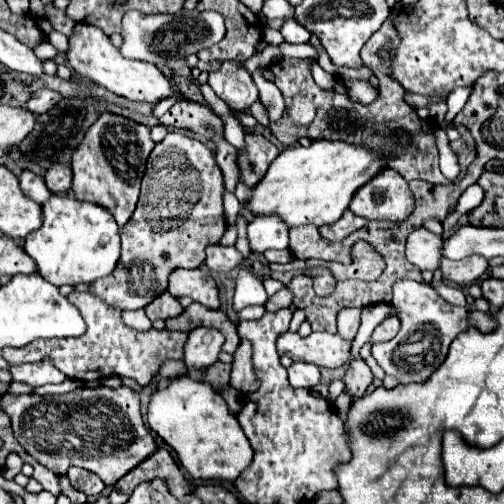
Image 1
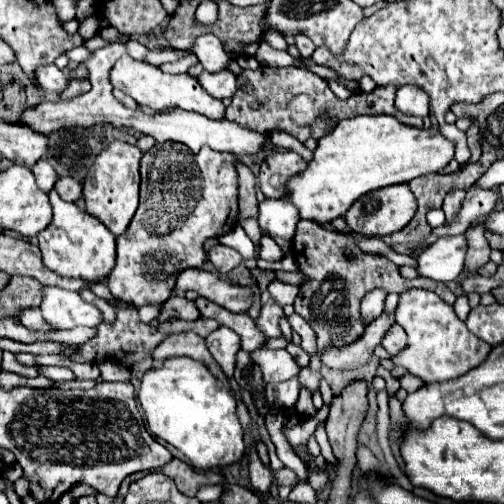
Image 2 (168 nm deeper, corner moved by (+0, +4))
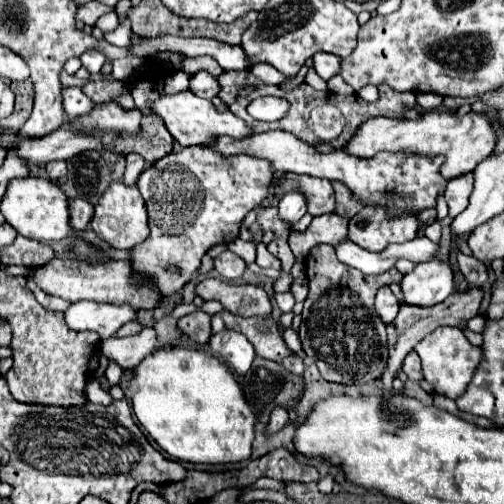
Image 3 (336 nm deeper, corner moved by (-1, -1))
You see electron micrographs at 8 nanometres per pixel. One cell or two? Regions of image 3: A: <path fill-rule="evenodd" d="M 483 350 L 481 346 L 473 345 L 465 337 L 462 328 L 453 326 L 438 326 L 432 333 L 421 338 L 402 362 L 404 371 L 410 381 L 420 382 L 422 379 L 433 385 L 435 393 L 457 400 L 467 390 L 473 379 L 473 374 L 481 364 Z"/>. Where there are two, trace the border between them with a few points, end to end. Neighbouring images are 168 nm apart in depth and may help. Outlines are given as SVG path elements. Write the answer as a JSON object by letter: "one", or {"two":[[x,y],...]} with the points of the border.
{"A":{"two":[[414,349],[420,360],[421,375],[424,378]]}}

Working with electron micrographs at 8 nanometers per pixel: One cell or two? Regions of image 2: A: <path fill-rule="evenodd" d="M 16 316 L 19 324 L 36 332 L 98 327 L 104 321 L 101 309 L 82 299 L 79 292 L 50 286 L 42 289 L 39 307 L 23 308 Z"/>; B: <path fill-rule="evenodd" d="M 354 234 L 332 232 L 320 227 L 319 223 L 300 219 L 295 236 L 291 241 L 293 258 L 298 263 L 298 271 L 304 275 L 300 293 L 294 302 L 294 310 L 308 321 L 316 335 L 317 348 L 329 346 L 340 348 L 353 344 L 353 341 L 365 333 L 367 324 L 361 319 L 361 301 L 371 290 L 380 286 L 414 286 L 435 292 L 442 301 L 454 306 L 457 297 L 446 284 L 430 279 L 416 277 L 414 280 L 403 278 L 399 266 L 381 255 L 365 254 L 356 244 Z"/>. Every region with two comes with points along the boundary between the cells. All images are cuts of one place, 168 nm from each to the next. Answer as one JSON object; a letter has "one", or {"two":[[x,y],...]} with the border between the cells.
{"A":{"two":[[39,307],[43,319],[54,328]]},"B":"one"}

